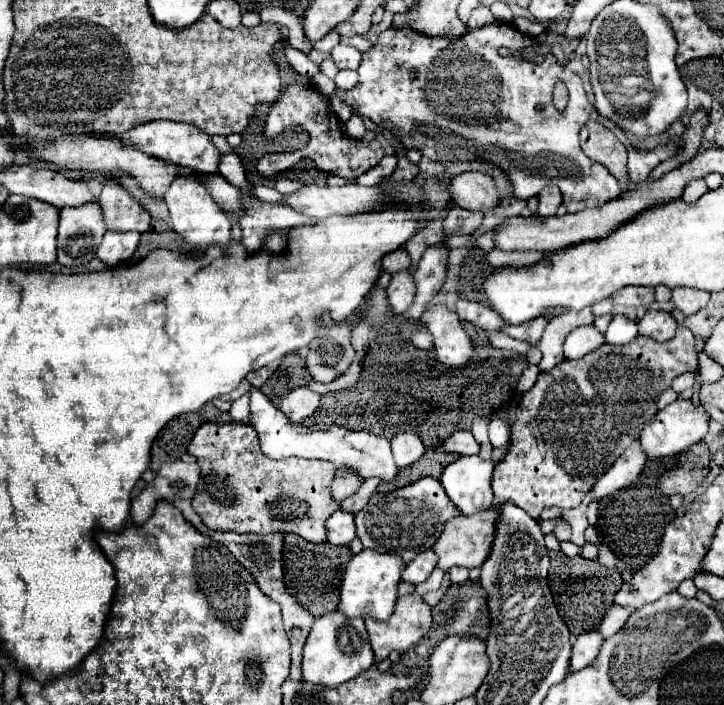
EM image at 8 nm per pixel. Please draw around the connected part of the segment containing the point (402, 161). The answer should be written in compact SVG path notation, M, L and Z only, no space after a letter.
M398 144L396 148L396 156L398 156L398 166L394 170L394 174L390 176L390 182L408 182L416 176L418 172L418 166L412 164L408 158L406 158L406 148Z

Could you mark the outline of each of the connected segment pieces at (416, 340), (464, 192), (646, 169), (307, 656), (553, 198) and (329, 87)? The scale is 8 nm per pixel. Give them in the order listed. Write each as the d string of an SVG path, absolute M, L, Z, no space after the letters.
M422 330L418 334L412 336L412 344L420 350L434 350L434 342L432 342L432 334L428 330Z
M462 172L450 178L450 194L452 202L470 212L490 210L498 202L498 190L492 180L482 172Z
M674 144L660 146L660 150L652 150L652 152L628 150L628 182L630 182L630 184L646 182L648 174L650 174L662 160L672 158L674 152L676 152L676 146L674 146Z
M336 610L314 622L302 654L302 674L306 682L336 688L366 672L370 666L374 666L374 652L362 618L346 618Z
M550 186L550 188L544 188L540 194L538 194L538 214L540 216L552 216L558 212L560 204L562 204L562 194L556 186Z
M318 72L318 74L314 74L312 76L312 82L314 82L314 86L324 94L324 96L330 96L334 90L336 90L336 86L334 86L334 80L330 80L328 76L324 76L322 72Z

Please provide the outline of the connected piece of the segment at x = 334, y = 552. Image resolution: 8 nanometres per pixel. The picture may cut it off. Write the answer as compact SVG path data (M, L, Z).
M286 534L282 538L282 572L288 594L304 608L304 604L314 606L330 606L336 610L338 606L338 586L342 582L342 574L346 562L350 560L348 546L332 546L332 544L312 544L296 534Z

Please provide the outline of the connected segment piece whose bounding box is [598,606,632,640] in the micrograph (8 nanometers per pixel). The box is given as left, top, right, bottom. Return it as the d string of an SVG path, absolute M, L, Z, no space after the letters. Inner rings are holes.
M612 606L612 608L606 612L606 616L604 616L604 620L602 620L600 628L598 628L600 636L602 636L604 640L608 640L612 634L616 634L616 632L626 624L626 620L628 620L630 614L632 614L632 610L626 610L626 608L622 608L622 606Z

